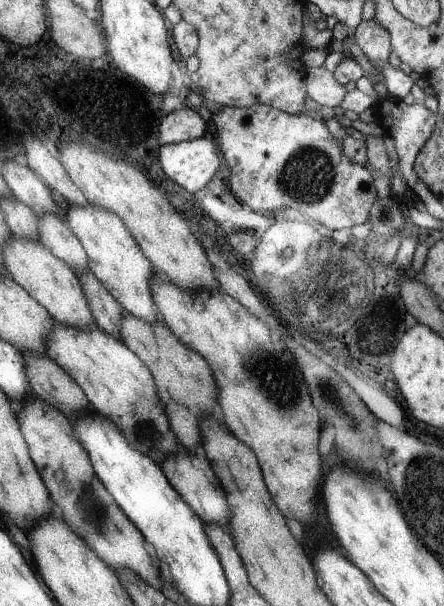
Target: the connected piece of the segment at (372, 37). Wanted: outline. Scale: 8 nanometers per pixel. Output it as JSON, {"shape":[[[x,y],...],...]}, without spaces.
{"shape":[[[362,20],[355,30],[355,42],[378,73],[389,64],[392,52],[389,32],[372,20]]]}

